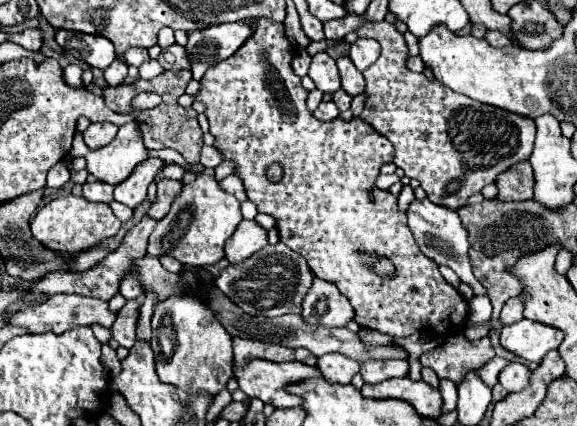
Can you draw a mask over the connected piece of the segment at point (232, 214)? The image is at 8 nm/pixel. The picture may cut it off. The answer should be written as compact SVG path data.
M201 173L193 183L183 185L183 191L173 201L169 215L157 223L155 231L149 237L147 253L153 257L171 255L189 267L213 265L225 257L223 245L233 235L233 231L241 219L243 219L243 215L241 215L239 199L225 193L217 185L215 177Z

